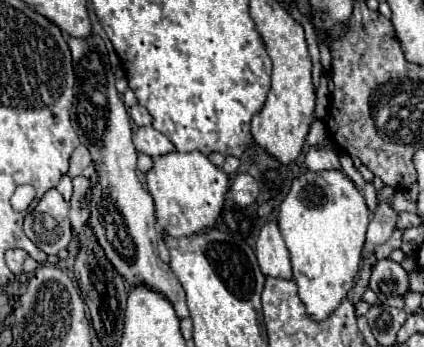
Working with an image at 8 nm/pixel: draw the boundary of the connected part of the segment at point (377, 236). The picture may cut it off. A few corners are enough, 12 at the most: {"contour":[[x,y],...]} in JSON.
{"contour":[[384,185],[370,215],[362,259],[390,239],[398,213],[390,207],[396,187]]}

